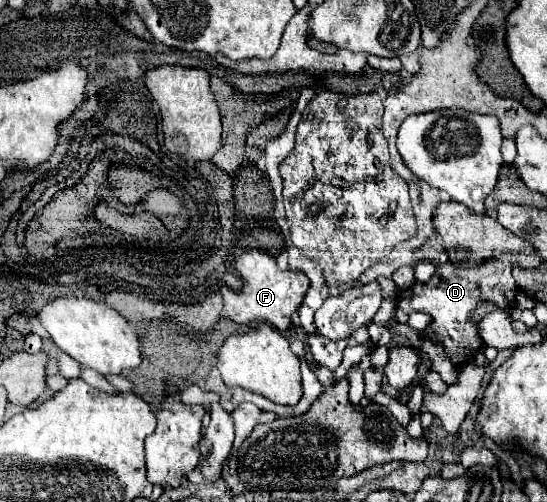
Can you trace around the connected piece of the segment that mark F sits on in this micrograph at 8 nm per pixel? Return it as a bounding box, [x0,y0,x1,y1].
[220,249,310,331]

